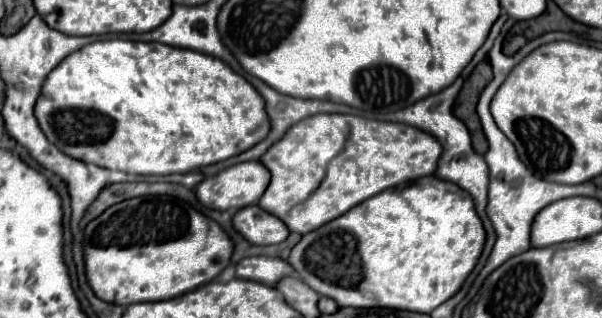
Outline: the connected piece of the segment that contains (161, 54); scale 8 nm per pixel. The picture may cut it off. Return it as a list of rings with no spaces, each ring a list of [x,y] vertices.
[[[123,39],[93,41],[85,47],[81,47],[79,51],[73,51],[67,59],[63,59],[47,75],[47,79],[41,87],[41,95],[35,103],[35,119],[41,127],[41,131],[45,133],[45,137],[49,139],[49,143],[53,143],[61,153],[65,153],[77,161],[83,161],[87,165],[117,169],[117,171],[135,173],[135,175],[171,175],[171,173],[197,171],[199,167],[225,161],[225,159],[253,147],[253,143],[259,143],[269,133],[269,123],[267,123],[267,131],[265,131],[267,115],[265,115],[265,107],[261,103],[261,95],[257,95],[257,91],[251,87],[251,83],[245,81],[241,75],[233,73],[223,61],[217,61],[215,57],[203,55],[199,51],[179,49],[179,47],[171,47],[171,45],[163,45],[163,43],[143,43],[143,41],[123,41]]]

